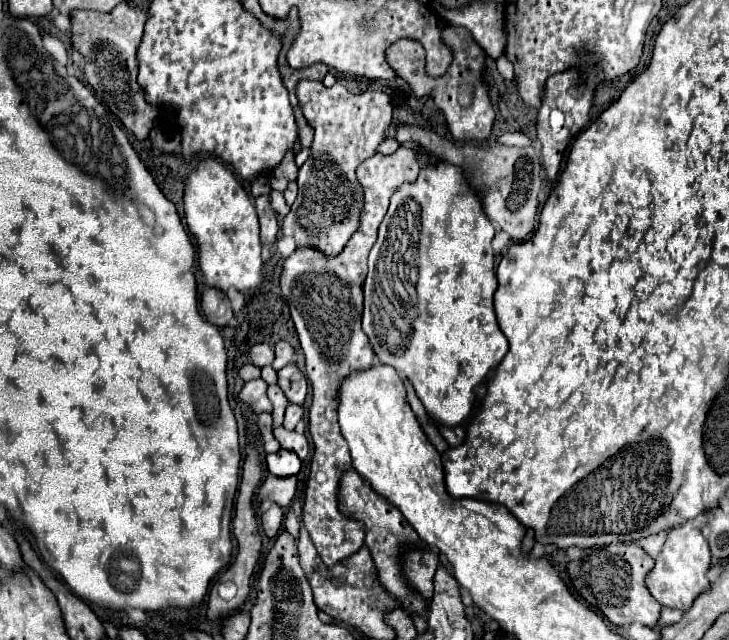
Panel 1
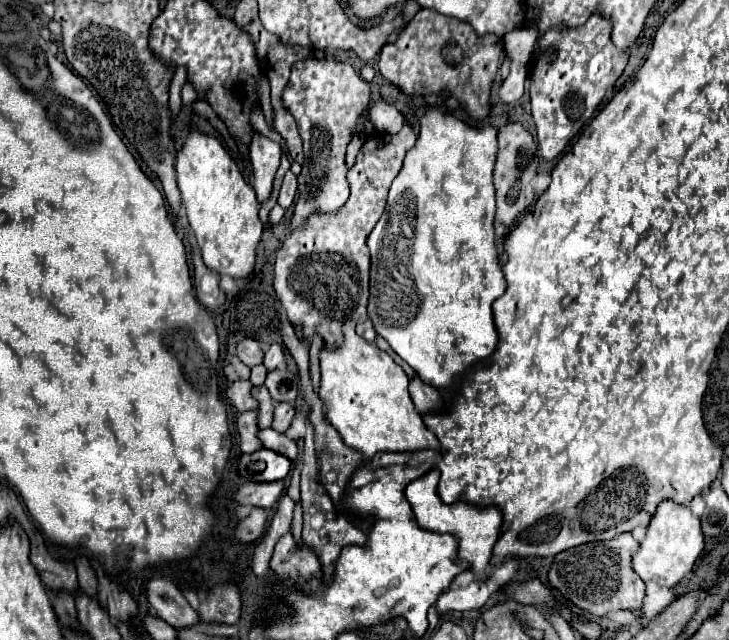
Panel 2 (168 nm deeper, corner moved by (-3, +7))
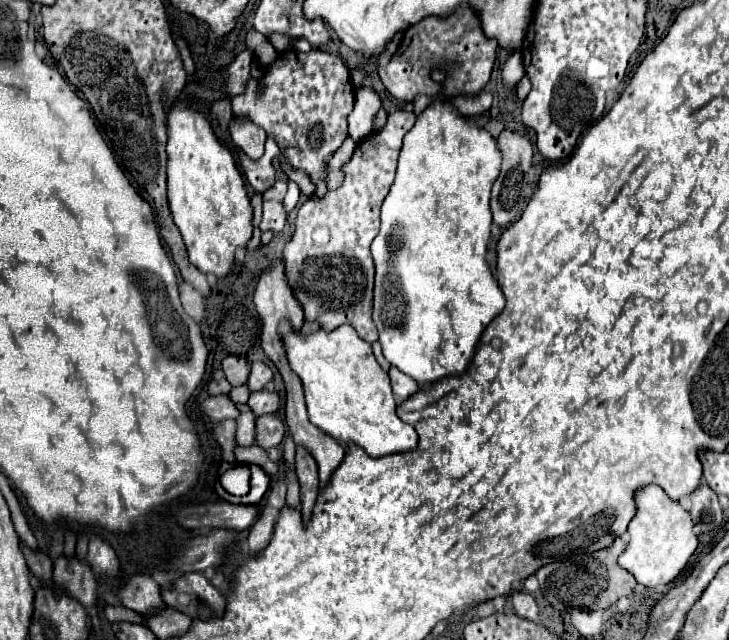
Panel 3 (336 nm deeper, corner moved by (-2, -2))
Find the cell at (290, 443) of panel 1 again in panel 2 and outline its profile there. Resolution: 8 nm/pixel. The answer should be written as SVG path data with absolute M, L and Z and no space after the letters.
M261 429L259 431L259 439L263 441L263 445L267 449L273 449L285 457L289 457L291 461L297 459L299 455L299 447L297 447L297 441L289 439L285 433L275 433L275 429Z

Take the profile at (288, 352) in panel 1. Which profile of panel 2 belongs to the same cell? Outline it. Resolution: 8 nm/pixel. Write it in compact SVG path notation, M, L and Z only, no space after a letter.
M273 343L273 345L269 347L269 351L265 353L263 365L265 365L269 371L273 371L273 369L275 369L275 367L279 367L283 361L285 361L285 353L283 353L283 347L281 347L279 343Z

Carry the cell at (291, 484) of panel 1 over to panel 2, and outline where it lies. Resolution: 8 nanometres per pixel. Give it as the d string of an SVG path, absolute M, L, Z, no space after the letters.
M247 481L235 495L235 501L241 505L255 505L263 509L273 509L279 501L279 497L285 491L283 481Z

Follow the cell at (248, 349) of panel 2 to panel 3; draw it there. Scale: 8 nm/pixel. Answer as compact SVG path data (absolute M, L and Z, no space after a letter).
M238 356L224 358L222 360L222 370L224 370L226 380L232 386L242 386L248 380L248 364L246 364L244 358L238 358Z

